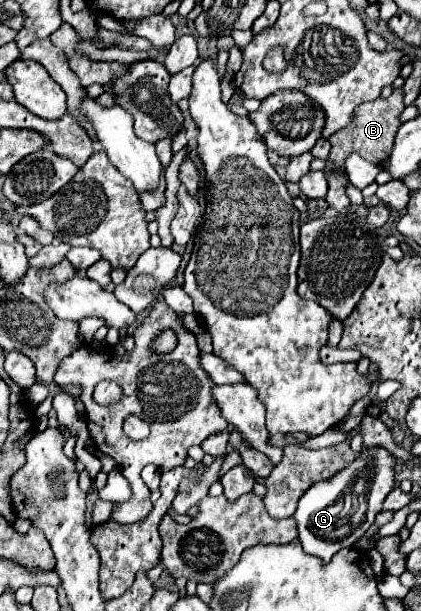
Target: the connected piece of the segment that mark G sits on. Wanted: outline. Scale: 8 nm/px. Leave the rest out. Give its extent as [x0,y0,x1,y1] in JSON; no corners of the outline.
[293,447,395,561]

